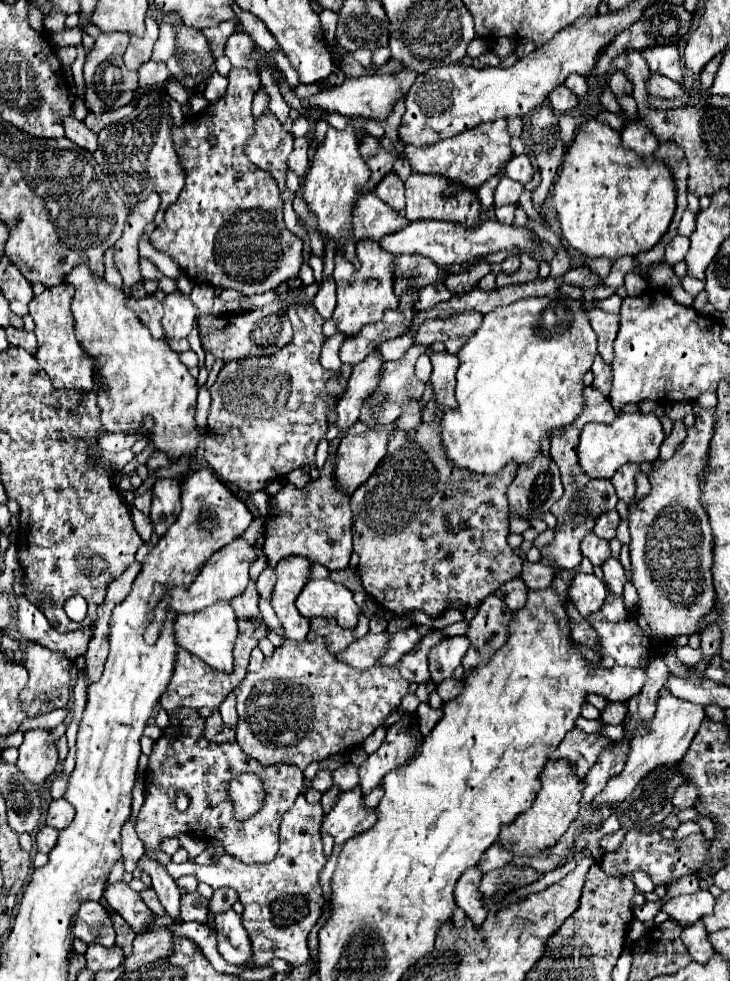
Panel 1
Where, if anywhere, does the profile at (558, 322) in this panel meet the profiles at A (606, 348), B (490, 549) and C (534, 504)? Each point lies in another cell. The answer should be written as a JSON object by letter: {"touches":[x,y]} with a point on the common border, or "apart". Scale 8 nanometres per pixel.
{"A":{"touches":[593,330]},"B":{"touches":[457,467]},"C":{"touches":[530,462]}}

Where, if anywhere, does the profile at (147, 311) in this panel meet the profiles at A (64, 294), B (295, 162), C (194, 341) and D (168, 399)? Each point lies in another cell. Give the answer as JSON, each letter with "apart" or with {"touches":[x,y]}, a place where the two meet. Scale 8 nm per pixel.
{"A":"apart","B":"apart","C":"apart","D":{"touches":[142,321]}}

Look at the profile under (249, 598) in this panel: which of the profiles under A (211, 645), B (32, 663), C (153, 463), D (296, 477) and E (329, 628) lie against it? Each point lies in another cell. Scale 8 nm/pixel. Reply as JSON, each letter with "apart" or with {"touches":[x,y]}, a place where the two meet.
{"A":{"touches":[233,609]},"B":"apart","C":"apart","D":"apart","E":"apart"}

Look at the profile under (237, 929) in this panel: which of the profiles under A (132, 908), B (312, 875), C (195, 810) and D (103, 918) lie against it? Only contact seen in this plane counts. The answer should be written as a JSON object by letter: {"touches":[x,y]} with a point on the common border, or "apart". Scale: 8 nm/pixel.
{"A":"apart","B":{"touches":[248,937]},"C":"apart","D":"apart"}

